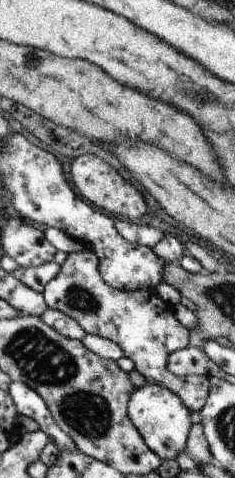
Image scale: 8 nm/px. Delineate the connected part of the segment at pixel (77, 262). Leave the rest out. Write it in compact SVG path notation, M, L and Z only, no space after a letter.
M88 249L70 253L60 273L46 285L43 297L50 309L76 319L86 334L108 338L120 345L124 356L134 361L135 369L148 382L163 385L179 394L191 411L200 411L210 395L210 378L204 375L178 377L167 367L172 352L190 345L191 333L175 316L174 305L161 300L156 290L119 290L103 280L99 257Z

